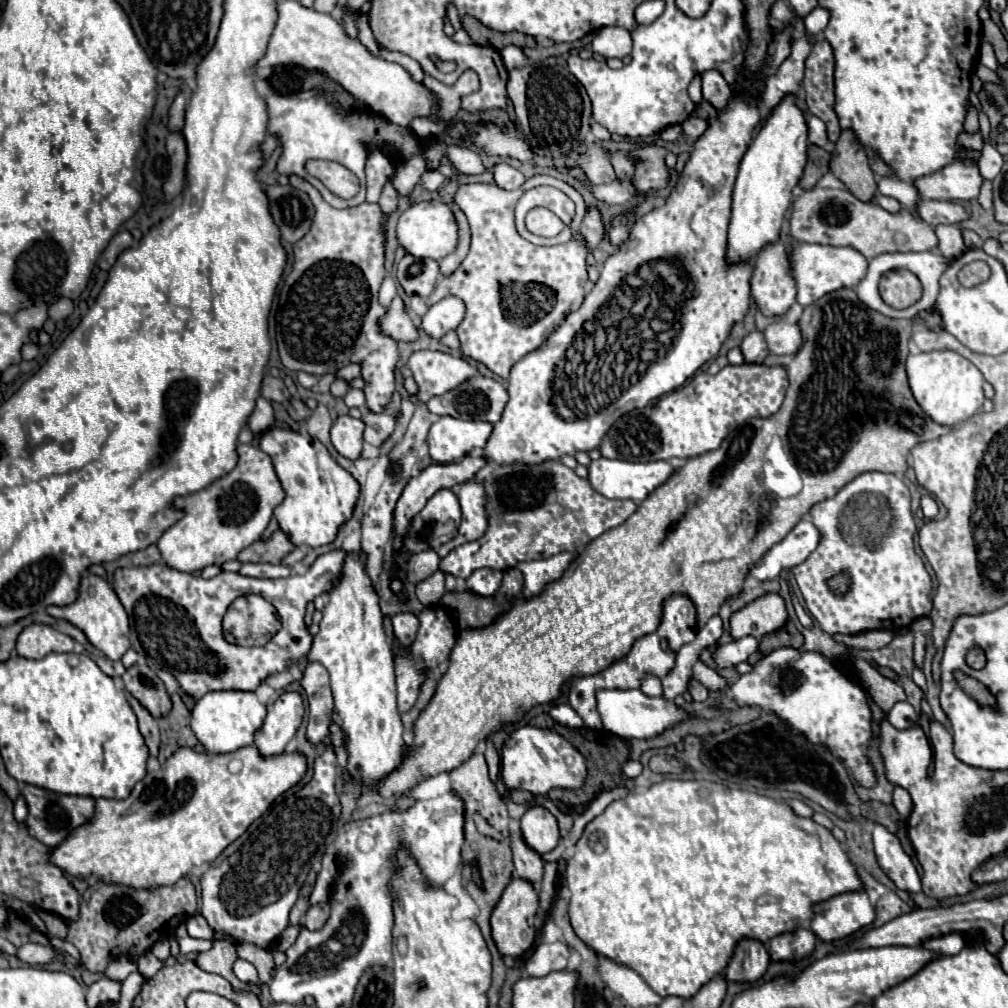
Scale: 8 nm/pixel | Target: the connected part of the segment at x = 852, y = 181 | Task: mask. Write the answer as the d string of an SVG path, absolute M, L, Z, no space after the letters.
M842 130L832 152L830 170L848 186L856 198L864 202L872 200L876 192L876 178L870 170L868 154L852 130Z

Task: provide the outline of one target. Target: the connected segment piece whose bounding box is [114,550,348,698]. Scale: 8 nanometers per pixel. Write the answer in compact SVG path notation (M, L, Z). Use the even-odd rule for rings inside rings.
M332 550L318 556L306 574L292 574L276 580L246 578L238 572L220 572L216 578L204 580L158 562L152 566L118 568L114 572L114 588L128 612L132 642L140 642L142 654L148 658L150 668L172 672L186 694L192 698L202 698L214 690L256 690L266 676L286 670L310 650L312 636L304 626L306 604L332 590L332 582L340 578L344 554L348 552ZM240 594L260 594L262 598L268 598L276 610L280 610L284 626L280 628L280 634L276 634L268 646L260 646L260 650L232 646L222 636L220 622L224 610L232 604L232 598L238 598ZM186 616L188 622L192 620L192 630L196 630L198 642L186 640Z

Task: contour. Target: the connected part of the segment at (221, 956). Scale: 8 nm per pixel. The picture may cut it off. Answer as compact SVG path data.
M216 940L212 950L208 952L200 952L196 958L198 966L206 972L214 972L214 974L222 974L226 980L232 982L232 986L236 986L236 974L232 970L232 964L236 962L236 948L230 942L224 940Z

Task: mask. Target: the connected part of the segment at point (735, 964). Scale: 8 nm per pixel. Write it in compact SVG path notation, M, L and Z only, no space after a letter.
M740 940L724 972L724 978L728 982L740 982L740 984L758 982L766 974L768 964L770 964L770 958L762 942Z

